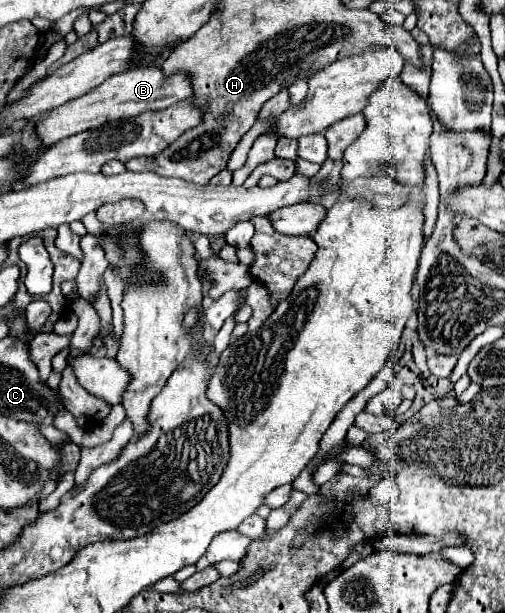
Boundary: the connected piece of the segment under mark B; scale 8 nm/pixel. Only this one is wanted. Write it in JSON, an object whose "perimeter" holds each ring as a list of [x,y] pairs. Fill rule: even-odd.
{"perimeter":[[[151,66],[151,68],[131,68],[125,74],[117,74],[91,90],[89,94],[83,94],[81,98],[75,98],[73,102],[67,102],[65,106],[59,106],[45,116],[41,116],[35,126],[37,126],[37,136],[47,144],[53,146],[55,142],[69,138],[73,134],[93,130],[97,126],[103,126],[107,122],[119,120],[119,118],[131,118],[139,116],[143,112],[157,112],[165,110],[181,100],[187,100],[193,96],[193,86],[191,86],[191,76],[187,72],[175,72],[167,76],[161,66]]]}

